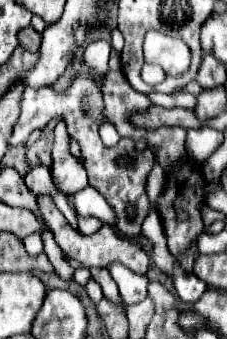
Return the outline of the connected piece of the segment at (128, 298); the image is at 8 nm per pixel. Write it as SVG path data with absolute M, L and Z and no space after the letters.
M113 262L107 270L111 272L111 278L117 282L119 294L121 294L121 298L123 298L123 302L127 306L137 304L137 302L141 302L141 300L147 298L147 284L149 284L147 276L133 274L131 270L127 270L119 262Z

